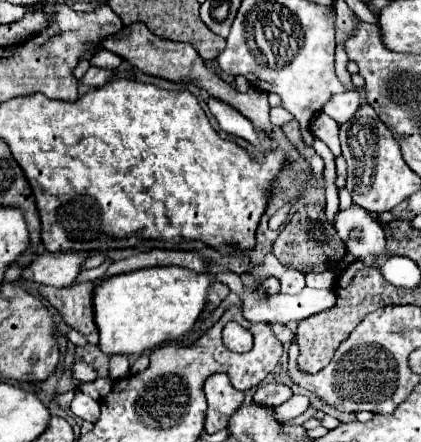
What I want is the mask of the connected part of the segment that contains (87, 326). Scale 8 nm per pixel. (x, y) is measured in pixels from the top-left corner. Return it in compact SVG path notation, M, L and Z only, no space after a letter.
M96 282L76 284L70 288L52 288L52 286L40 286L40 296L48 300L62 320L78 330L90 344L98 342L98 330L92 318L92 290Z

